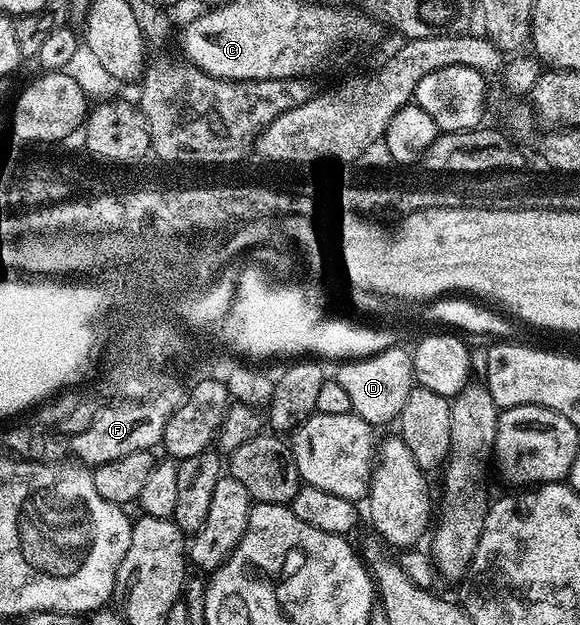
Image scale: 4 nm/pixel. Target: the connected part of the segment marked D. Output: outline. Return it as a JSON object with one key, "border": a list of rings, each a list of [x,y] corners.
{"border":[[[397,344],[377,354],[344,360],[337,365],[340,367],[334,374],[334,380],[342,384],[342,388],[346,388],[352,413],[369,422],[374,428],[381,428],[387,422],[395,423],[406,404],[406,396],[410,396],[414,388],[416,373],[412,367],[412,354],[402,347],[403,345]]]}

